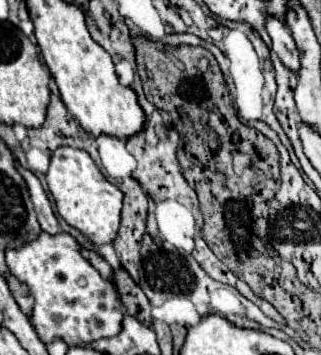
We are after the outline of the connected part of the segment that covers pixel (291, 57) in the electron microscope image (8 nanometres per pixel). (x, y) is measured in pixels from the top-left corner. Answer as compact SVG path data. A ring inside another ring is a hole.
M274 17L266 21L266 29L268 29L268 35L272 37L272 49L278 53L284 67L296 73L296 69L300 69L300 53L296 53L296 41L292 41L292 35L288 33L288 29Z

